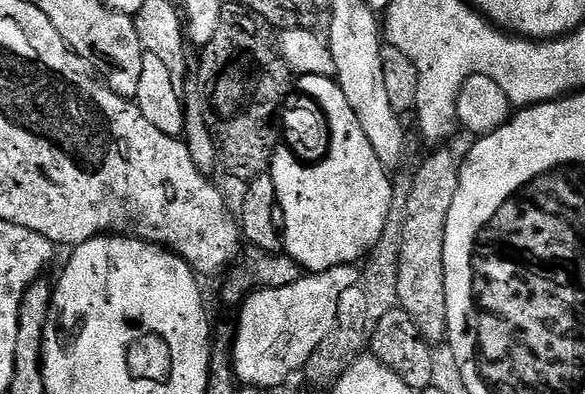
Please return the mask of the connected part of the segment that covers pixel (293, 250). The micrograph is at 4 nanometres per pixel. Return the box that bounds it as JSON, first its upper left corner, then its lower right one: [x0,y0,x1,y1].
[268,76,394,274]

